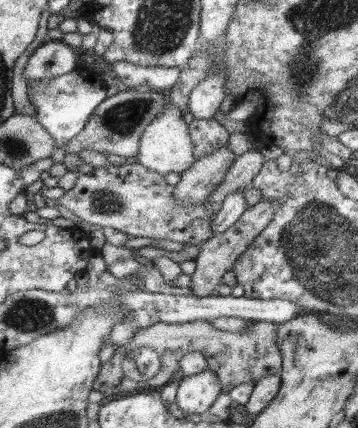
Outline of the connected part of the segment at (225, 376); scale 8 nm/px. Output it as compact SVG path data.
M193 321L192 323L169 324L158 322L146 329L136 332L128 344L115 349L114 356L110 361L104 363L100 369L99 376L96 377L95 390L104 394L104 397L118 399L130 395L128 389L124 389L122 379L125 374L122 368L122 361L127 354L136 347L148 347L160 355L160 372L150 380L142 383L140 387L132 391L131 394L140 394L148 390L161 390L170 382L182 379L179 362L183 356L190 352L200 352L207 359L210 370L216 374L220 380L222 393L228 394L234 387L244 384L258 384L264 376L280 374L282 368L282 354L278 347L277 324L270 322L253 322L247 331L234 333L233 331L223 332L214 327L211 322Z

